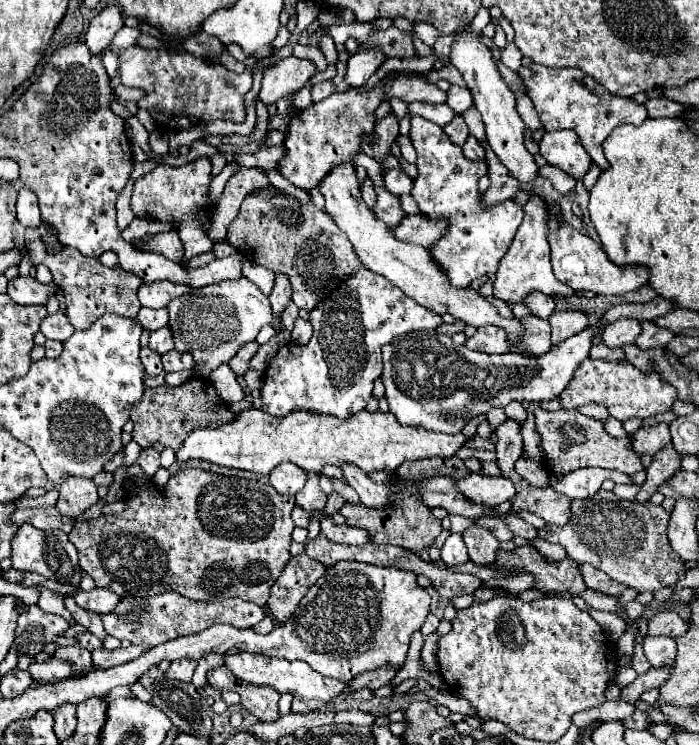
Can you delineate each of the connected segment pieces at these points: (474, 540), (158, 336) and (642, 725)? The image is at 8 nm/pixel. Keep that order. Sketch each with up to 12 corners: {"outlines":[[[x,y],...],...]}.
{"outlines":[[[471,525],[463,533],[469,559],[491,565],[499,541],[487,529]],[[169,327],[153,331],[149,347],[161,355],[173,349]],[[635,709],[633,717],[623,719],[629,729],[647,729],[651,723],[643,711]]]}

